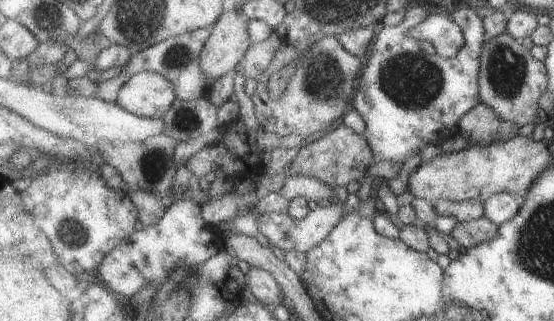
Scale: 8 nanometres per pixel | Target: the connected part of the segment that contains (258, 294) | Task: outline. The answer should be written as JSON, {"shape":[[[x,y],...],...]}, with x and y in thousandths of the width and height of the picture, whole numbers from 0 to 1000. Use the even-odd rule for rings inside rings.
{"shape":[[[453,829],[444,854],[444,903],[455,928],[489,950],[513,950],[513,919],[505,885],[478,838]]]}

